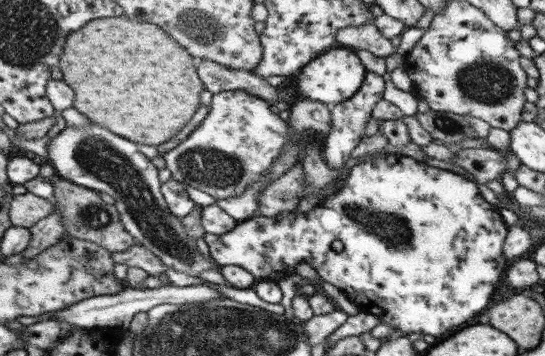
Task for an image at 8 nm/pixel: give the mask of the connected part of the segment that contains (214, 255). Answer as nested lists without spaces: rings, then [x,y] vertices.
[[[396,151],[381,154],[375,159],[368,162],[364,161],[357,166],[353,166],[349,170],[349,175],[344,181],[334,185],[334,189],[324,195],[308,212],[294,213],[285,212],[281,217],[261,216],[256,214],[249,219],[237,222],[237,224],[225,234],[215,235],[203,233],[203,242],[207,244],[207,250],[210,258],[215,265],[228,266],[234,265],[241,269],[247,270],[255,280],[274,278],[283,278],[283,276],[295,273],[295,267],[300,263],[308,264],[319,275],[319,279],[323,282],[332,284],[335,288],[345,296],[352,304],[358,308],[358,312],[372,314],[378,318],[378,322],[383,322],[395,330],[401,332],[418,332],[422,334],[430,334],[437,340],[437,336],[443,334],[451,334],[455,330],[459,330],[461,324],[465,324],[467,320],[471,320],[475,314],[479,314],[487,302],[491,300],[493,288],[501,278],[505,276],[505,270],[511,264],[507,262],[501,252],[501,245],[504,241],[508,227],[505,226],[499,208],[487,203],[481,198],[479,190],[475,183],[465,179],[459,174],[449,171],[439,170],[439,168],[431,168],[427,164],[417,162],[411,158],[397,154]]]

